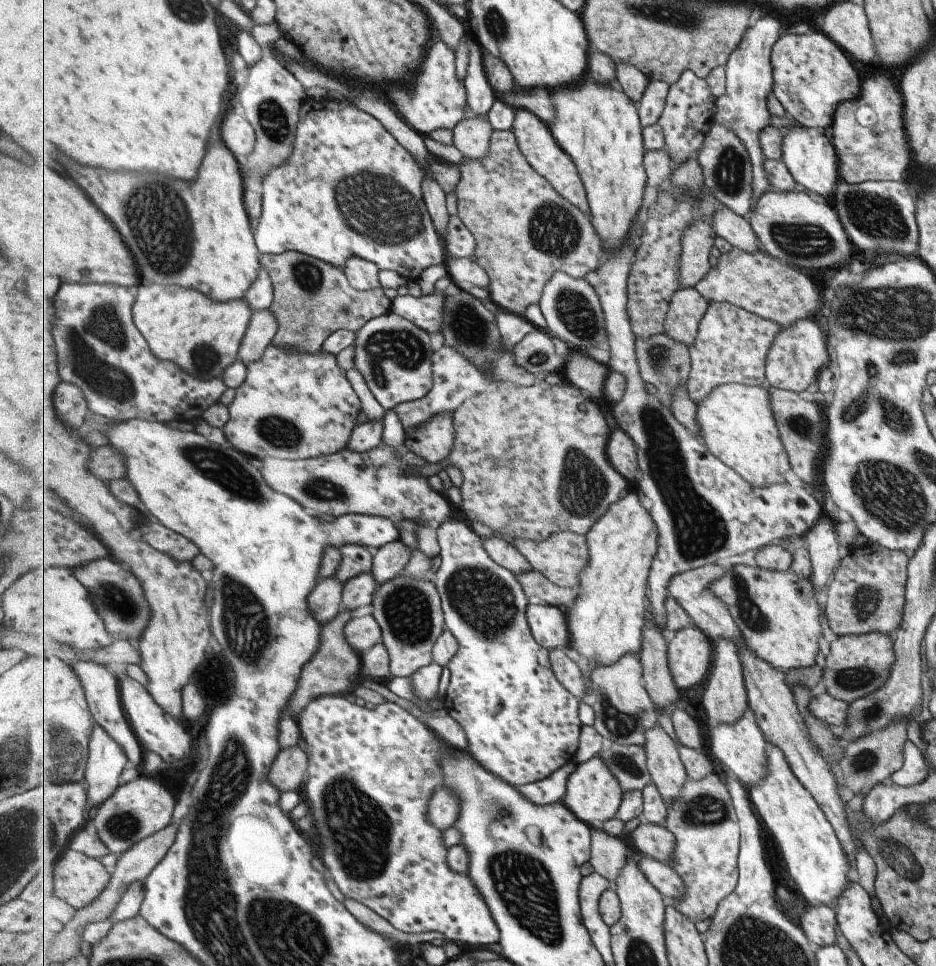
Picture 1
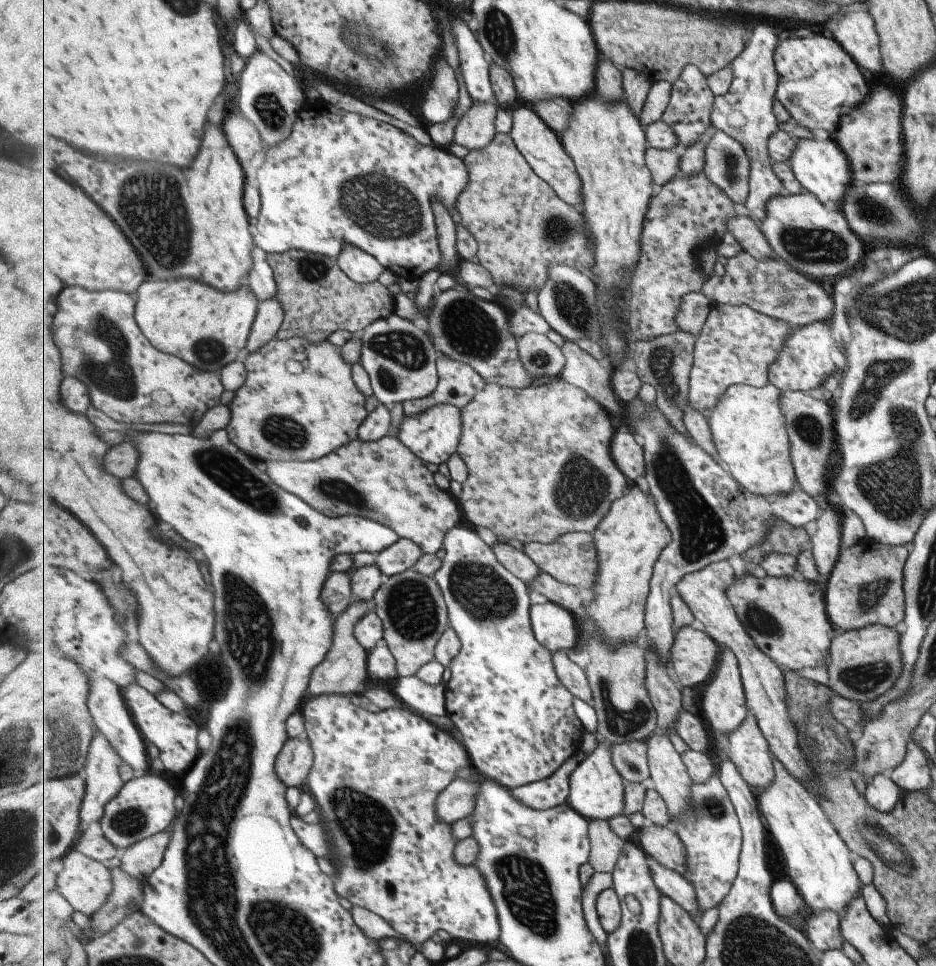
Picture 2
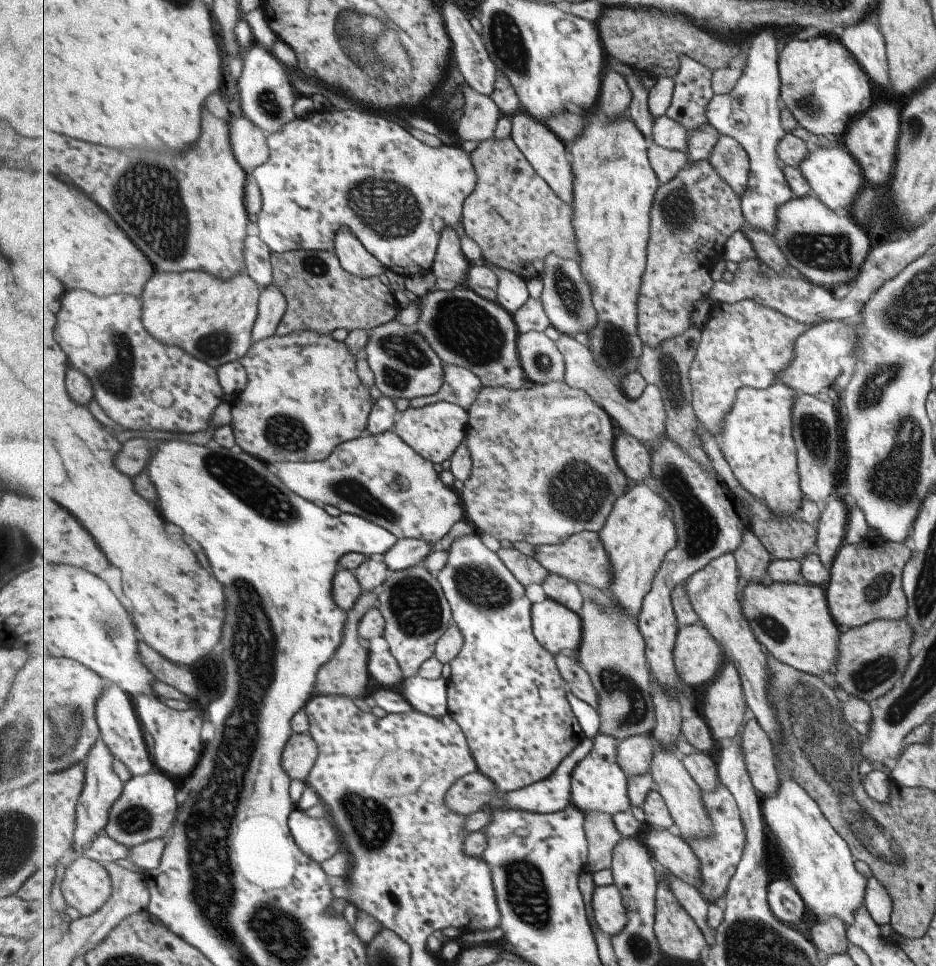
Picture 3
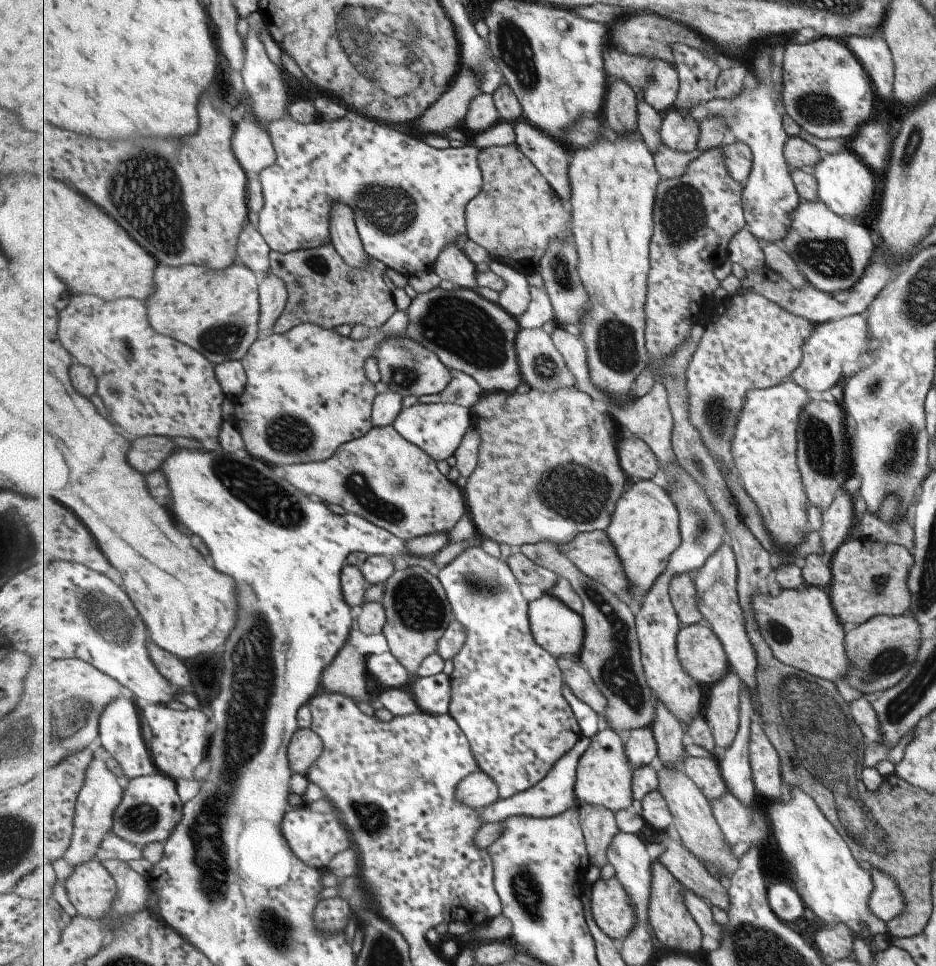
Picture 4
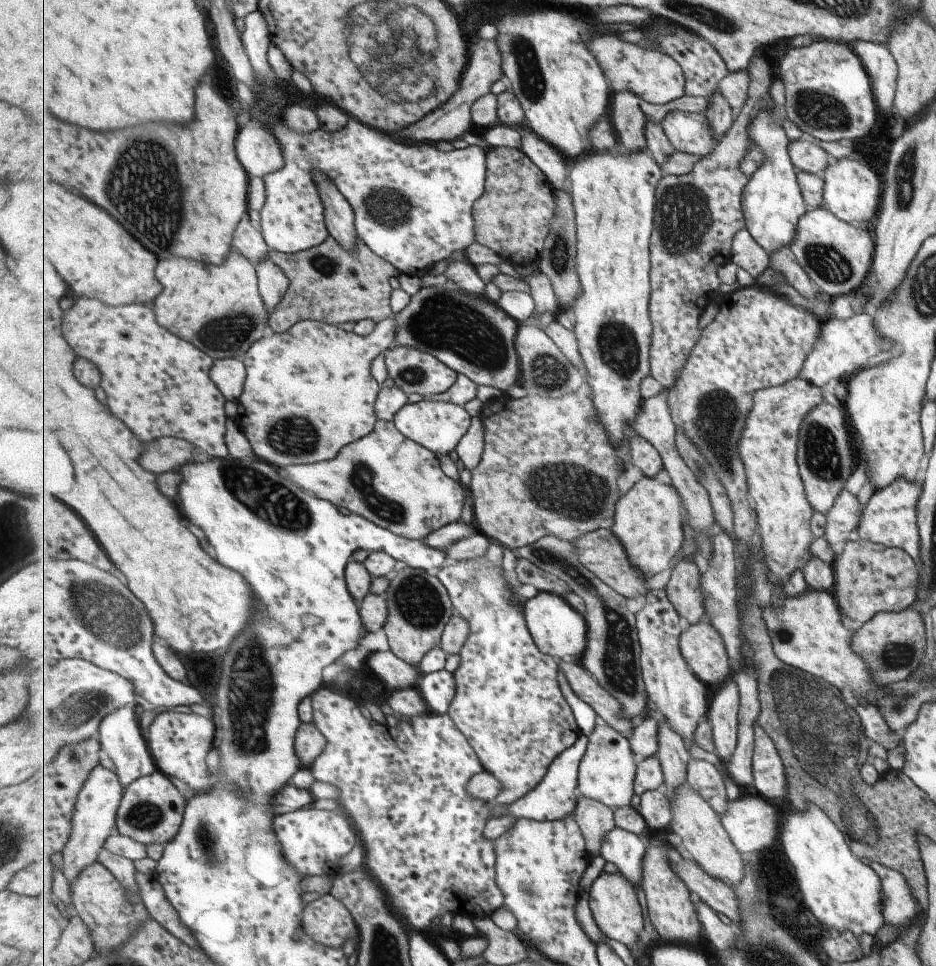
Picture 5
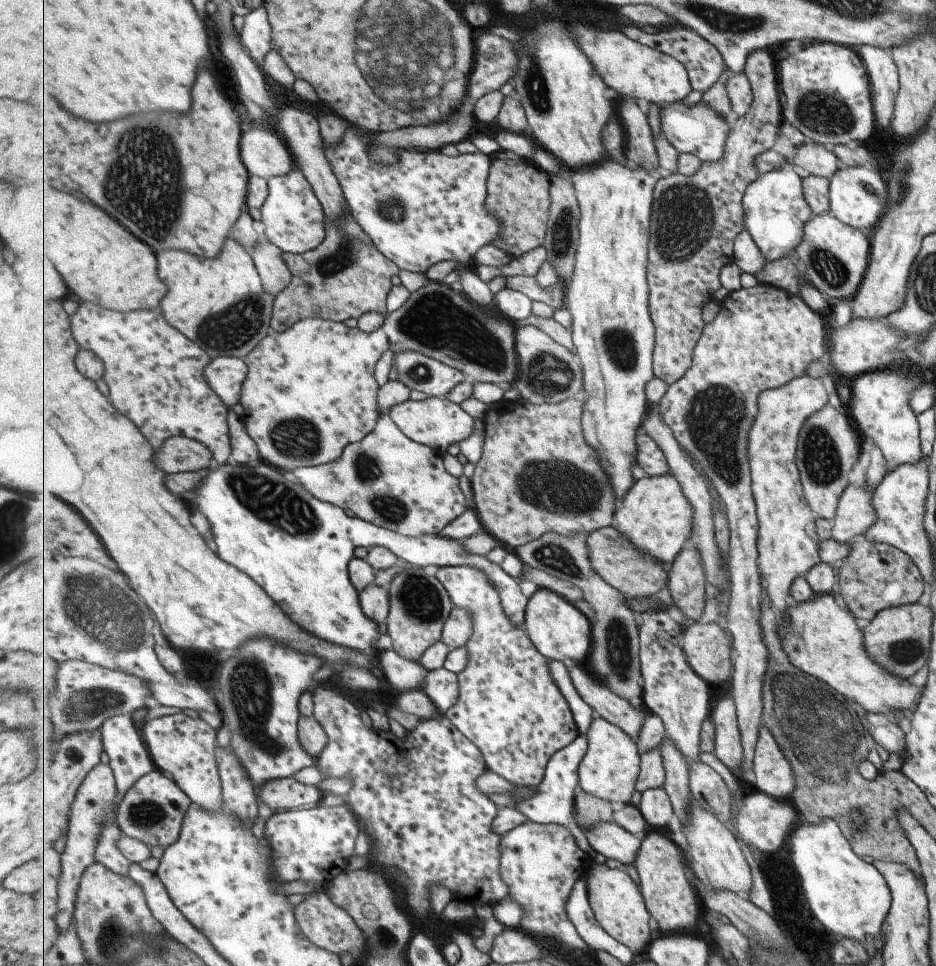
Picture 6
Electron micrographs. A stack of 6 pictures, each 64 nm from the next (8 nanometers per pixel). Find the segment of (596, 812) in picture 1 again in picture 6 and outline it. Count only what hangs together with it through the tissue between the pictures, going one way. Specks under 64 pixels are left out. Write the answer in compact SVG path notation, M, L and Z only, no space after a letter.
M601 716L593 720L587 737L587 754L579 767L580 787L593 796L609 800L616 807L629 805L633 792L637 790L639 776L641 776L642 752L638 742L623 728L619 728Z

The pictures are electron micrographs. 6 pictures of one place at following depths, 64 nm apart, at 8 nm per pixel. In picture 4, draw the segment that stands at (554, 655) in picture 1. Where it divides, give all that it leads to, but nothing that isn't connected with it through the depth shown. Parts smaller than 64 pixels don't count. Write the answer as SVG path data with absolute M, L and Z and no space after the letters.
M564 656L558 658L558 663L564 672L566 684L572 688L575 696L589 704L595 712L598 712L606 719L609 702L607 702L607 696L595 684L591 673L584 668L578 658Z

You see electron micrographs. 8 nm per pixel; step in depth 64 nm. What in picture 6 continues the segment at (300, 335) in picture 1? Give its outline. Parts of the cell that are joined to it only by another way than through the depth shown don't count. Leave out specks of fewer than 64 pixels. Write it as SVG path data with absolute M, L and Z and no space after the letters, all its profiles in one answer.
M351 206L341 222L333 222L324 215L324 223L326 239L319 248L305 254L283 254L283 260L291 270L292 280L276 296L273 331L285 332L300 320L309 318L346 322L359 319L367 312L388 314L387 296L393 288L391 278L401 274L399 266L375 246L373 238L355 220Z

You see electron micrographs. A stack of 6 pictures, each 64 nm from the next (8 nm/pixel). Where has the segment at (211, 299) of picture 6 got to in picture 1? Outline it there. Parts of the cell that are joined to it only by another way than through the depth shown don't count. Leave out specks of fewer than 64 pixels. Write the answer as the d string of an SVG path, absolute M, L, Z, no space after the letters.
M144 282L135 291L134 321L158 360L172 361L201 381L222 378L238 362L241 344L253 316L245 298L231 303L213 303L197 290Z

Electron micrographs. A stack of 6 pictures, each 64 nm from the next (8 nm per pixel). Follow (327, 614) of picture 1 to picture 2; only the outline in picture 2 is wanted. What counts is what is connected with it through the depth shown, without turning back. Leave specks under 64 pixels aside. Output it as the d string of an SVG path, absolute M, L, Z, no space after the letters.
M331 573L322 589L321 601L335 616L343 615L358 599L352 594L351 574Z

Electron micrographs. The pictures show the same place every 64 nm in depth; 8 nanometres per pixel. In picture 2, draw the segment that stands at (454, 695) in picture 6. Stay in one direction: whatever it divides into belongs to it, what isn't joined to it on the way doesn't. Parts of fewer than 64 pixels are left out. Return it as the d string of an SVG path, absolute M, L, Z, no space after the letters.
M417 675L399 677L396 682L393 694L418 712L439 717L447 714L445 684L429 685Z

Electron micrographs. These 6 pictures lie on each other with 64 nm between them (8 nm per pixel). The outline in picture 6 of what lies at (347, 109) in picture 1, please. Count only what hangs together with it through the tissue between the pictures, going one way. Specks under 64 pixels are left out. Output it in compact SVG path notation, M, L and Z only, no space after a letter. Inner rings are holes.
M348 128L343 142L335 146L323 143L355 220L401 270L424 275L431 266L446 260L473 268L477 252L501 238L501 220L485 208L490 155L447 156L439 150L403 150L397 164L383 166L373 162L371 148L373 142L359 128ZM296 164L287 176L270 178L268 184L269 196L260 210L266 226L264 236L288 253L305 254L319 248L326 239L324 208L303 170Z

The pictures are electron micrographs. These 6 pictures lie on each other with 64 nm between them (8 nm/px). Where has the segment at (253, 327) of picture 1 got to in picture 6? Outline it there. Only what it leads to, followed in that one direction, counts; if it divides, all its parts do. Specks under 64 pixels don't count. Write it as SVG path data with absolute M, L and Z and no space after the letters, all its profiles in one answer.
M263 235L259 244L251 252L253 260L261 274L263 286L271 296L277 296L279 292L289 286L292 280L291 270L287 262L283 260L285 252Z

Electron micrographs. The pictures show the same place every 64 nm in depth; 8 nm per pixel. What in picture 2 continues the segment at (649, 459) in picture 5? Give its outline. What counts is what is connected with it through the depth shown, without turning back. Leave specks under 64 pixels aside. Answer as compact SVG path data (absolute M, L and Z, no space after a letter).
M620 427L613 440L612 452L617 467L629 480L635 481L646 474L644 449L631 430Z

